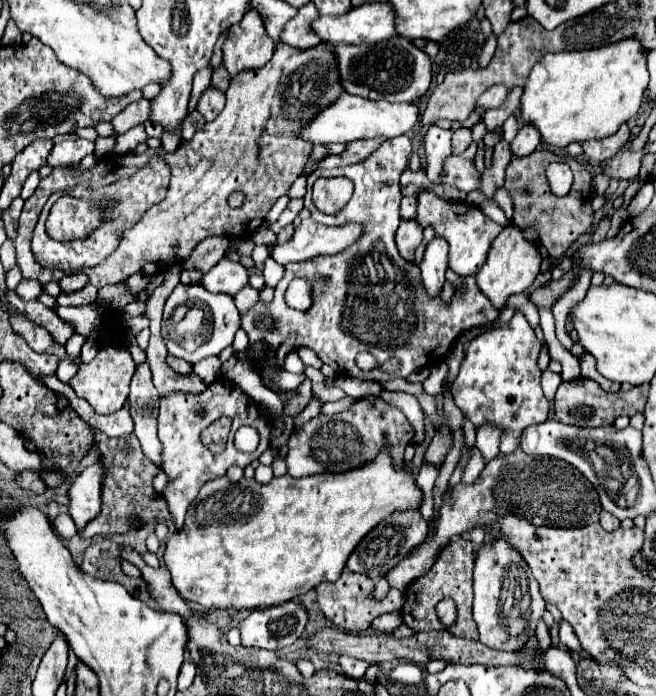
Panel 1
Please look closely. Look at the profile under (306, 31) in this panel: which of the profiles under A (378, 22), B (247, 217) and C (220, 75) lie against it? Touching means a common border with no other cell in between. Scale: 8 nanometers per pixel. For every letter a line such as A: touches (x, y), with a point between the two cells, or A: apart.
A: touches (314, 30)
B: touches (300, 48)
C: apart

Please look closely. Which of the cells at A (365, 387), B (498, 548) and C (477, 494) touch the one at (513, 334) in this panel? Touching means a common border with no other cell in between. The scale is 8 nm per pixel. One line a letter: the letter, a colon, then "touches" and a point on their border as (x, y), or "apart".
A: apart
B: apart
C: touches (508, 452)

